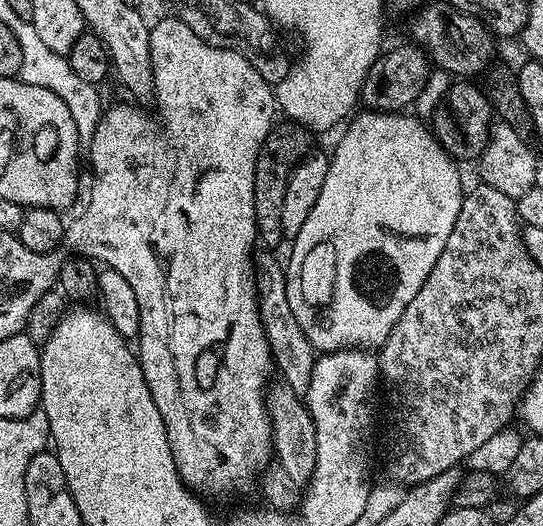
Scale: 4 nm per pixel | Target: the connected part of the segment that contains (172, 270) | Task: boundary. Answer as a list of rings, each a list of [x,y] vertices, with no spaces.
[[[179,16],[172,18],[164,18],[157,26],[153,25],[150,29],[150,56],[152,57],[152,75],[154,76],[154,103],[160,109],[160,122],[164,126],[159,126],[154,119],[148,114],[143,114],[136,106],[112,106],[110,105],[103,111],[100,118],[100,123],[94,128],[92,139],[86,144],[86,162],[92,165],[92,191],[88,194],[88,203],[84,206],[84,211],[77,216],[73,222],[69,221],[66,226],[66,246],[76,250],[77,255],[83,256],[89,260],[97,260],[101,258],[104,261],[105,267],[118,271],[126,281],[129,282],[130,288],[134,288],[134,296],[138,296],[138,316],[140,317],[140,332],[138,335],[138,357],[140,359],[140,367],[146,376],[146,384],[150,388],[150,396],[154,396],[154,404],[158,404],[158,412],[162,412],[162,424],[166,424],[166,436],[170,440],[170,452],[174,456],[174,464],[178,468],[178,476],[184,481],[185,486],[192,491],[193,494],[201,499],[209,500],[208,498],[228,498],[231,494],[248,494],[261,481],[261,477],[268,470],[270,463],[274,458],[274,418],[270,413],[269,403],[266,401],[266,387],[269,385],[268,373],[274,370],[274,361],[272,359],[272,346],[268,342],[268,334],[264,330],[264,319],[260,316],[260,299],[258,297],[258,287],[256,284],[256,276],[254,273],[254,249],[252,245],[257,245],[258,235],[256,233],[256,217],[254,216],[254,188],[256,187],[256,156],[259,154],[262,144],[266,140],[266,136],[272,131],[274,119],[277,117],[278,107],[276,104],[276,96],[273,87],[269,85],[259,69],[248,58],[243,58],[236,50],[227,50],[224,46],[211,46],[208,42],[203,42],[196,35],[197,31],[193,27],[188,26]]]

